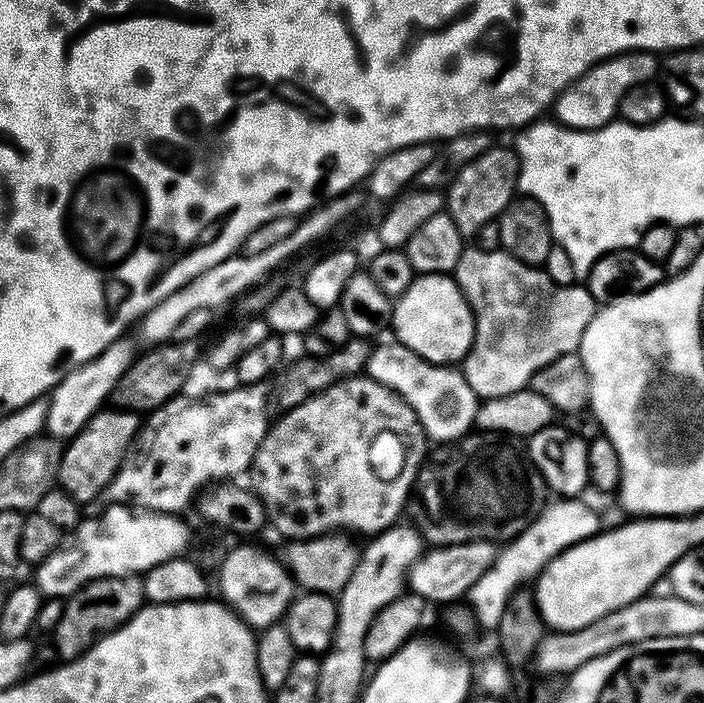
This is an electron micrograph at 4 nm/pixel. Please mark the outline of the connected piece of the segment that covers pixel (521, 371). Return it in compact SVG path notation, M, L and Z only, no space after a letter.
M468 246L465 247L462 258L458 258L454 279L472 309L475 324L472 348L466 357L466 377L470 390L481 401L506 398L506 394L514 394L528 387L530 378L538 370L542 370L542 366L550 366L550 362L554 362L554 358L562 358L562 354L580 350L582 334L596 316L598 301L583 283L555 284L544 270L535 264L522 262L503 250L487 252Z

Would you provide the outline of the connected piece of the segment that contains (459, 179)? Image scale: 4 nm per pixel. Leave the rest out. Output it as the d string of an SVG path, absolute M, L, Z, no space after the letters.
M490 147L489 150L474 157L472 161L455 169L456 176L448 188L448 204L446 210L450 218L454 218L454 226L465 238L472 238L482 226L495 221L517 195L516 179L520 173L520 163L513 149Z

